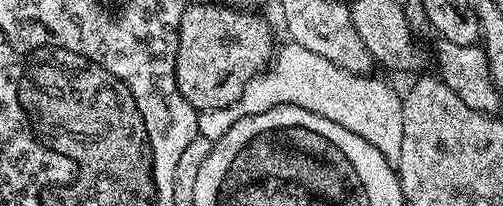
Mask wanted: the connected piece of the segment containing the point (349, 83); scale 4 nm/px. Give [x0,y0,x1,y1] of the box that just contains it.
[197,42,403,164]

